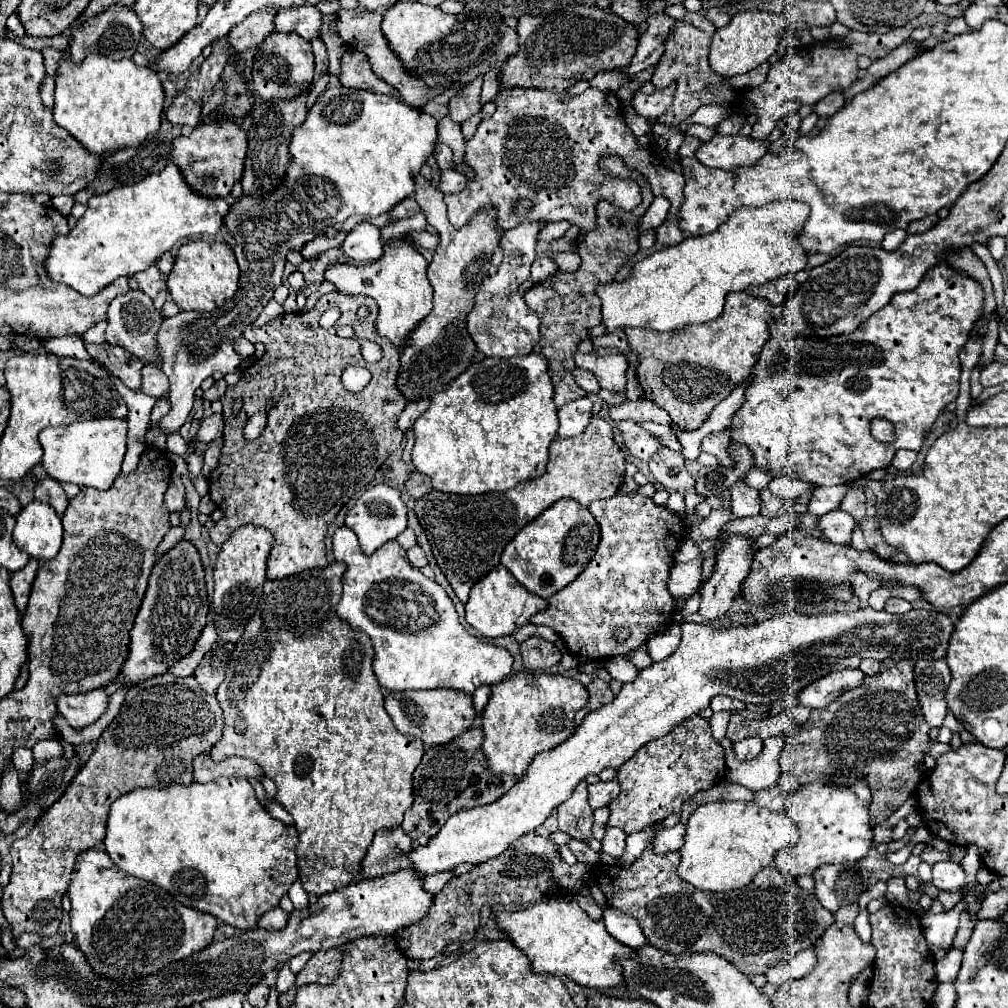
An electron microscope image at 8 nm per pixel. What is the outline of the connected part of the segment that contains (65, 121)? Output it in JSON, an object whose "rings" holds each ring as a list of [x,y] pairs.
{"rings":[[[90,54],[80,64],[72,62],[70,56],[62,56],[58,60],[58,76],[54,80],[54,122],[66,128],[78,142],[82,142],[82,146],[86,146],[94,154],[106,154],[138,146],[148,134],[154,134],[160,128],[164,90],[158,74],[148,66],[136,66],[130,58],[112,60],[104,54]]]}

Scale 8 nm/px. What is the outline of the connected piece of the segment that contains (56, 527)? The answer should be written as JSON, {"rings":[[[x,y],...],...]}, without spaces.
{"rings":[[[32,500],[16,516],[14,542],[28,556],[38,560],[50,560],[62,546],[62,522],[60,516],[48,504]]]}

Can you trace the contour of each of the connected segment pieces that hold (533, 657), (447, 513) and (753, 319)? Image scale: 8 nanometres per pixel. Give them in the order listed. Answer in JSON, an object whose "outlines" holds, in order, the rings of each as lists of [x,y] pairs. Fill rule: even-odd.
{"outlines":[[[[530,636],[530,638],[526,638],[526,640],[520,644],[520,654],[522,654],[524,666],[526,666],[528,670],[532,670],[532,672],[536,672],[536,670],[546,670],[546,668],[558,664],[560,658],[562,658],[560,652],[558,652],[558,648],[556,648],[552,642],[540,638],[540,636]]],[[[594,416],[580,436],[556,438],[550,444],[548,470],[540,478],[524,480],[506,492],[460,495],[432,490],[418,498],[418,520],[430,540],[438,566],[460,602],[466,604],[470,588],[488,570],[500,564],[504,546],[518,534],[518,530],[540,516],[556,500],[572,498],[582,506],[588,506],[598,498],[612,498],[624,480],[624,464],[626,454],[616,446],[612,426]]],[[[732,292],[730,296],[726,296],[724,312],[720,314],[720,318],[712,322],[692,324],[670,332],[656,332],[648,328],[626,328],[624,332],[632,350],[640,354],[640,366],[636,370],[636,376],[644,390],[644,398],[666,410],[668,416],[672,418],[672,424],[682,426],[686,430],[698,430],[708,420],[712,408],[718,402],[722,402],[732,392],[734,386],[750,378],[752,368],[762,352],[762,346],[770,338],[772,320],[774,320],[774,308],[768,300],[750,296],[746,292]]]]}

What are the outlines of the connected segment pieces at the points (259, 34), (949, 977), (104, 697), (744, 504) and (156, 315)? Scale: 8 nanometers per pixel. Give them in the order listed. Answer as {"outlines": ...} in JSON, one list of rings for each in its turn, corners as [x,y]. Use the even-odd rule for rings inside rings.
{"outlines":[[[[266,8],[250,14],[250,18],[246,18],[230,30],[230,46],[238,52],[258,46],[274,30],[274,18],[278,12],[280,8]]],[[[950,948],[944,958],[936,962],[936,978],[940,982],[954,982],[956,974],[960,970],[962,962],[962,950],[960,948]]],[[[94,690],[84,694],[60,694],[56,698],[56,710],[62,714],[72,728],[84,728],[96,722],[108,706],[108,692]]],[[[738,480],[738,482],[734,482],[734,486],[730,486],[730,492],[732,492],[732,512],[738,518],[760,514],[758,490],[752,490],[750,486],[746,486],[744,480]]],[[[132,290],[130,294],[122,294],[114,298],[114,302],[108,308],[108,328],[105,331],[105,338],[108,344],[122,346],[128,352],[132,352],[138,360],[144,364],[160,364],[162,358],[158,354],[158,344],[156,344],[156,334],[162,324],[162,314],[154,308],[152,298],[146,296],[140,290]]]]}

